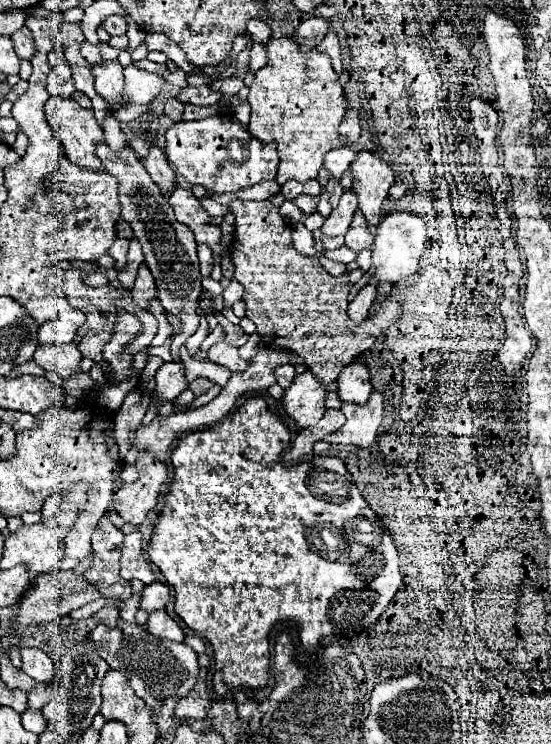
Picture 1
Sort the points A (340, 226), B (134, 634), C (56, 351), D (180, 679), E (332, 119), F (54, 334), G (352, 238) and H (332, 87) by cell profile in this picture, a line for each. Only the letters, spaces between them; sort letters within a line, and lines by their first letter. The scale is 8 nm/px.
A
B D
C
E H
F
G

